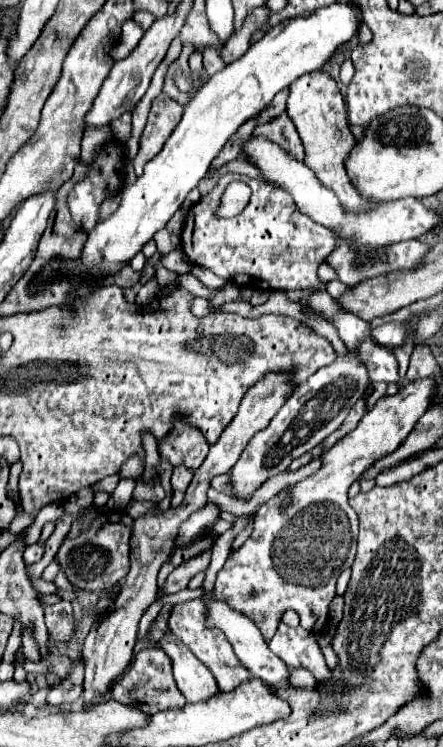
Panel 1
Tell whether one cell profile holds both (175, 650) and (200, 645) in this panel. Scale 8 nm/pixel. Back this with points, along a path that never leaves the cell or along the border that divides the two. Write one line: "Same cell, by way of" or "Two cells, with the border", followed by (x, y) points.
Two cells, with the border (169, 630), (192, 651), (192, 654), (199, 658), (199, 661), (202, 661), (207, 666), (207, 669), (211, 670), (220, 690)

